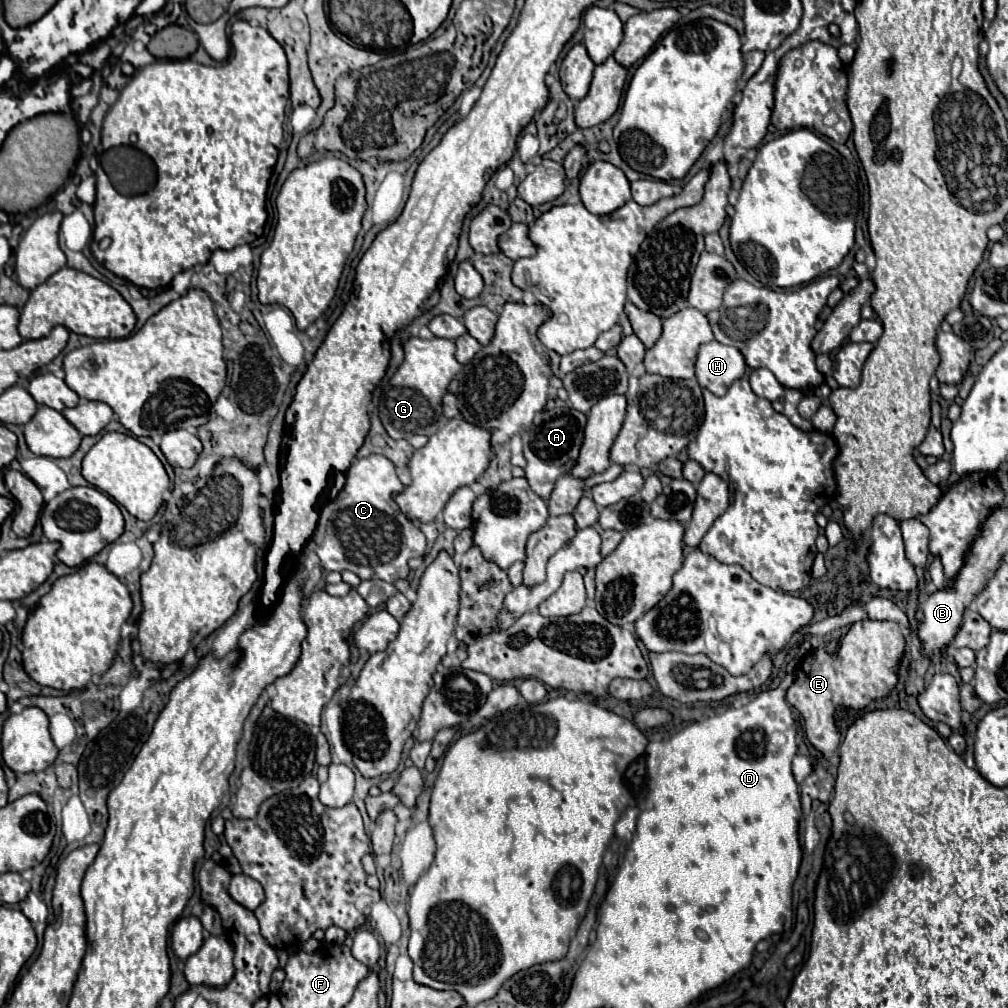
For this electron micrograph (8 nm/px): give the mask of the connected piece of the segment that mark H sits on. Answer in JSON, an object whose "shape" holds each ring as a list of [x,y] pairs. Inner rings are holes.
{"shape":[[[711,341],[699,347],[695,361],[695,377],[703,389],[709,389],[713,395],[725,395],[729,385],[745,373],[747,365],[743,355],[729,345],[719,345]]]}

